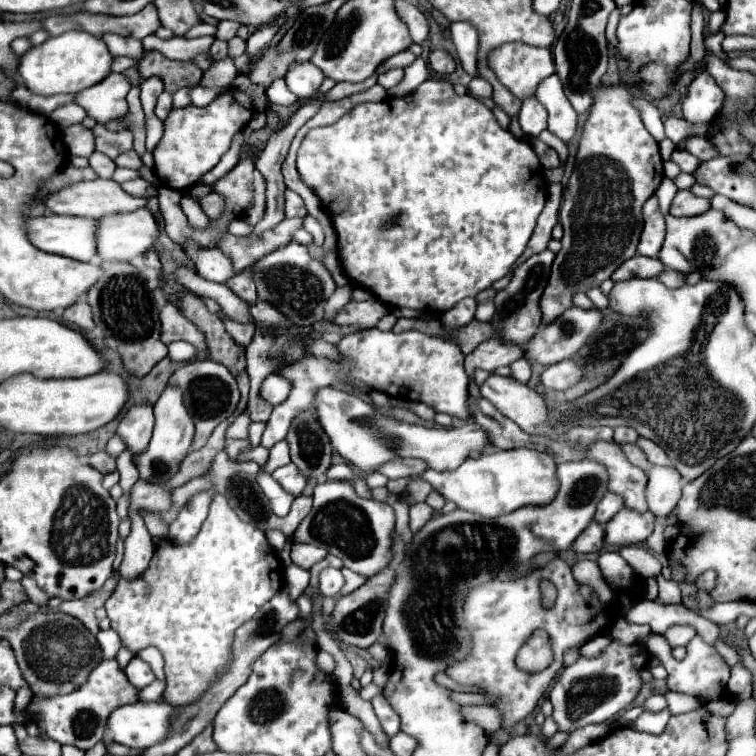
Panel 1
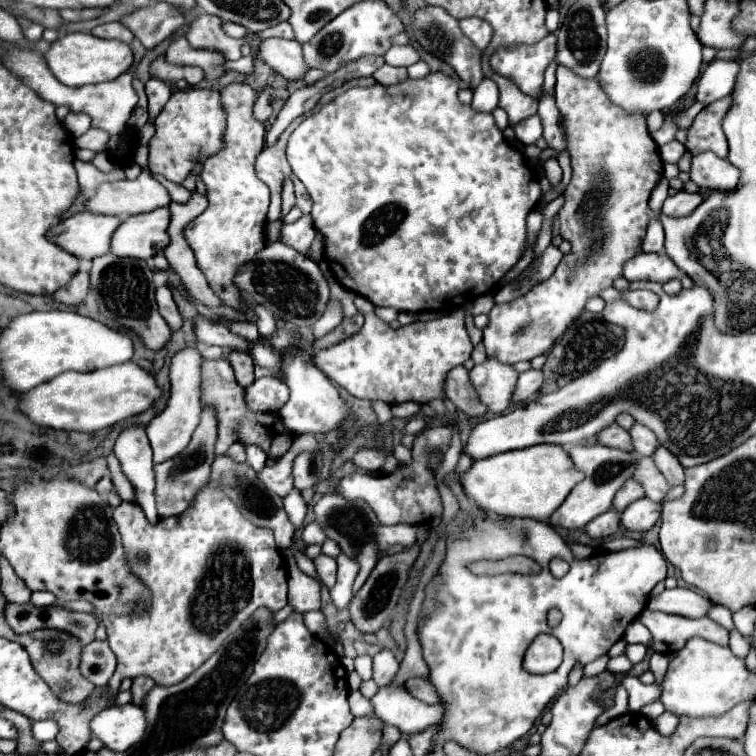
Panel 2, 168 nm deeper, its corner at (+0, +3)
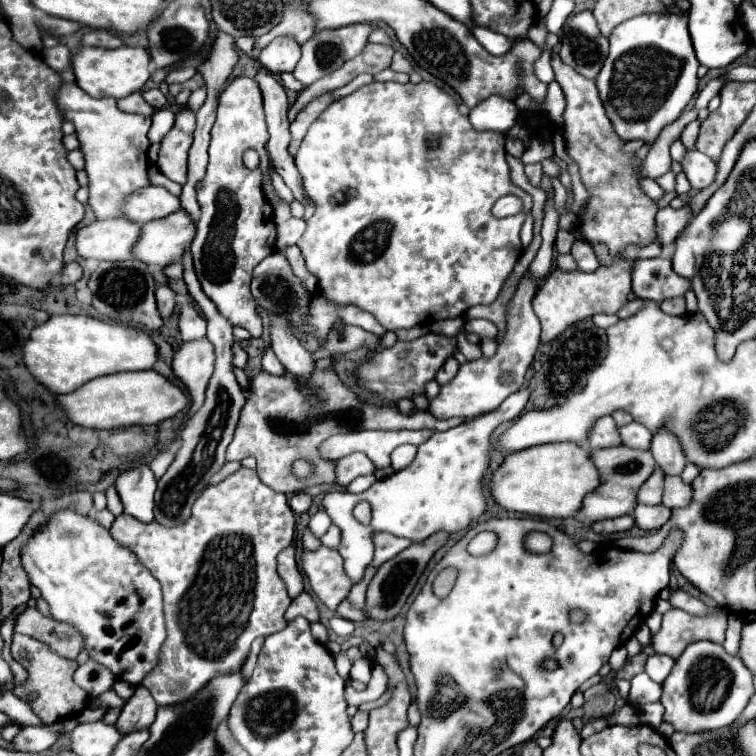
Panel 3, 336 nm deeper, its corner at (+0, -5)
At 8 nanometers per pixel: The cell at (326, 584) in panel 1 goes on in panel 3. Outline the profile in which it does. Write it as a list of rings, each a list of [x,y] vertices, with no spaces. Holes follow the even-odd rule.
[[[320,546],[316,550],[304,550],[302,570],[308,576],[314,594],[328,610],[336,610],[352,588],[350,578],[346,578],[344,572],[342,558],[332,548]]]

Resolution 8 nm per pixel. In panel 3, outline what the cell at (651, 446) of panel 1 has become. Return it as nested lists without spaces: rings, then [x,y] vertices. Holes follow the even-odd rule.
[[[630,422],[626,426],[620,426],[618,428],[618,434],[622,436],[622,442],[626,446],[632,446],[632,448],[640,448],[640,450],[646,450],[650,448],[650,440],[652,440],[652,432],[646,430],[642,424],[638,422]]]

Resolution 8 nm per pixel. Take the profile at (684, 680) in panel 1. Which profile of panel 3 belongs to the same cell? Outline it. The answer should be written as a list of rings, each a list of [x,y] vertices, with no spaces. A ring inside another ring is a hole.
[[[692,642],[676,658],[670,676],[664,680],[662,706],[664,722],[672,724],[678,732],[702,732],[730,726],[746,708],[754,694],[752,674],[738,656],[730,656],[720,644]]]

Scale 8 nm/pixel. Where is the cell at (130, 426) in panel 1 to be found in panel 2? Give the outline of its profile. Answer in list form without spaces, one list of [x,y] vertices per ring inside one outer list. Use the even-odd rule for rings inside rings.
[[[132,424],[124,428],[114,446],[114,454],[122,464],[122,472],[136,488],[136,504],[144,510],[146,518],[154,522],[156,502],[154,502],[154,470],[152,470],[152,448],[146,436],[144,424]]]

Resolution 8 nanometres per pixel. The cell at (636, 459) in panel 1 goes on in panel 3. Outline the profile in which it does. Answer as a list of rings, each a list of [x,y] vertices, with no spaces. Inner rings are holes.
[[[602,416],[594,422],[594,428],[590,430],[590,436],[586,440],[588,448],[610,448],[610,446],[618,446],[622,444],[620,436],[618,436],[618,428],[614,424],[612,416]]]

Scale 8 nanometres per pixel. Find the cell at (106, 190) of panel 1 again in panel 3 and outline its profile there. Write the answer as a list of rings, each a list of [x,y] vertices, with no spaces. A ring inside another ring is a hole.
[[[148,186],[134,192],[124,206],[124,216],[136,224],[164,218],[182,208],[180,200],[160,186]]]

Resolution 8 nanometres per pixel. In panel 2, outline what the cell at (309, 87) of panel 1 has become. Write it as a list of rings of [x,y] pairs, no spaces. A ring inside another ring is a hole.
[[[268,38],[260,46],[260,56],[268,66],[272,66],[290,82],[300,82],[304,74],[310,70],[306,68],[302,46],[296,40]]]

